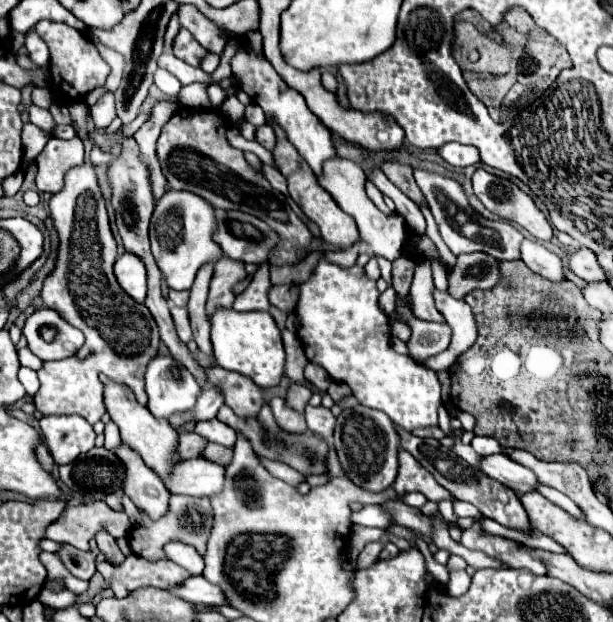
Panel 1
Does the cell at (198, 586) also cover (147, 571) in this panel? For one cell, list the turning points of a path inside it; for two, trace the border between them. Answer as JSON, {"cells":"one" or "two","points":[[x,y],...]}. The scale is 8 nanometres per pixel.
{"cells":"two","points":[[164,589],[170,589],[173,586],[181,585],[181,582],[184,582],[187,578],[190,578],[192,575]]}

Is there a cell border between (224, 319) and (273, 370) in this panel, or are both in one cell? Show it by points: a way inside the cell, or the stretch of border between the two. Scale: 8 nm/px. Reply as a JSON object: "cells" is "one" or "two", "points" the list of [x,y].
{"cells":"one","points":[[270,365]]}

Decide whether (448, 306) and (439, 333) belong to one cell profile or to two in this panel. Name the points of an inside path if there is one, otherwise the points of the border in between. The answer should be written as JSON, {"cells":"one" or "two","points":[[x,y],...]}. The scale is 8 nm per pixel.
{"cells":"two","points":[[424,363],[437,357],[449,347],[452,332],[451,327],[446,323]]}

